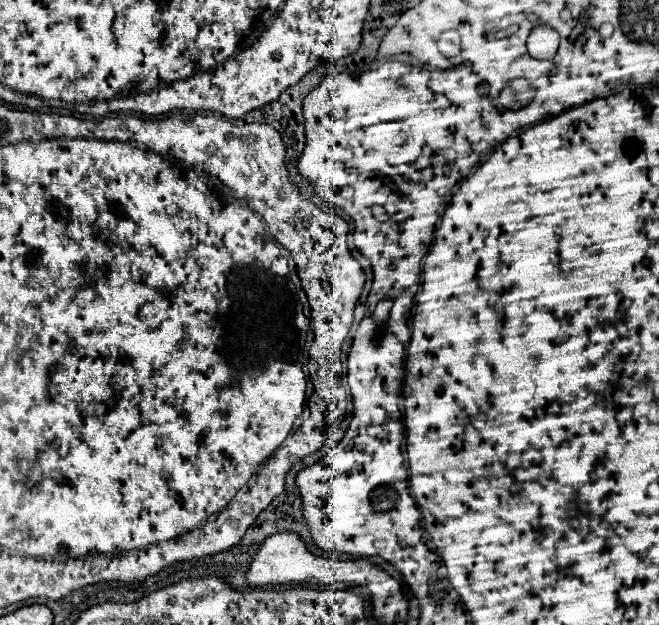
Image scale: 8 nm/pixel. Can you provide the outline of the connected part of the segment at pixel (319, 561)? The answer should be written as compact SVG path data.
M280 532L270 536L256 556L252 558L244 580L248 586L274 586L274 584L326 584L326 558L314 556L312 552L306 550L304 542L300 540L298 534L292 532Z

